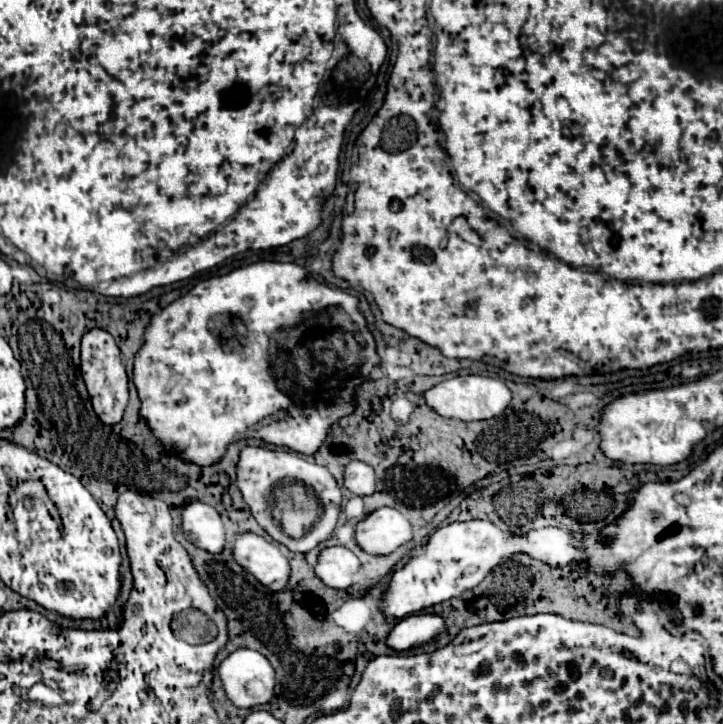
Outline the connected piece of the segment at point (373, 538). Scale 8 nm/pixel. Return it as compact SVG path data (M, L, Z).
M380 507L356 525L358 547L372 555L388 555L410 539L412 527L408 519L392 507Z

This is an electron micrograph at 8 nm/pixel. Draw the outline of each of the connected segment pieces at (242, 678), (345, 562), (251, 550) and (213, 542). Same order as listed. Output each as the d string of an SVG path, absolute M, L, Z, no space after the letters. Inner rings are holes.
M252 649L232 651L218 667L228 699L236 707L254 707L270 701L274 691L274 669L262 653Z
M326 547L318 553L314 565L316 577L334 589L346 589L352 585L354 573L360 569L358 557L346 547Z
M240 533L234 539L232 555L236 563L270 589L284 589L290 565L280 549L254 533Z
M188 501L180 509L186 539L200 549L220 553L224 547L224 525L216 509L202 501Z

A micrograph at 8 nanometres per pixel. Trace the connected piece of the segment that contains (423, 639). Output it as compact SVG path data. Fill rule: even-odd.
M418 613L412 617L404 617L394 625L388 637L388 645L396 651L406 651L410 647L432 641L442 631L444 631L444 619L440 615Z

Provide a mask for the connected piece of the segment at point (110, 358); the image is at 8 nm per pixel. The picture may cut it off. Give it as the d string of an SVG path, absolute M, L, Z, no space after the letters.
M102 329L88 331L81 340L80 357L80 375L86 383L95 413L104 424L115 425L122 419L128 403L128 377L114 337Z

